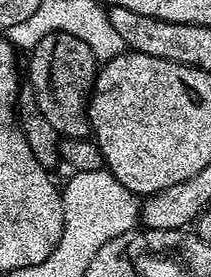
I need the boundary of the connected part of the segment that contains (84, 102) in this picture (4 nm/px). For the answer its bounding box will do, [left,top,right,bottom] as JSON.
[30,32,100,139]

